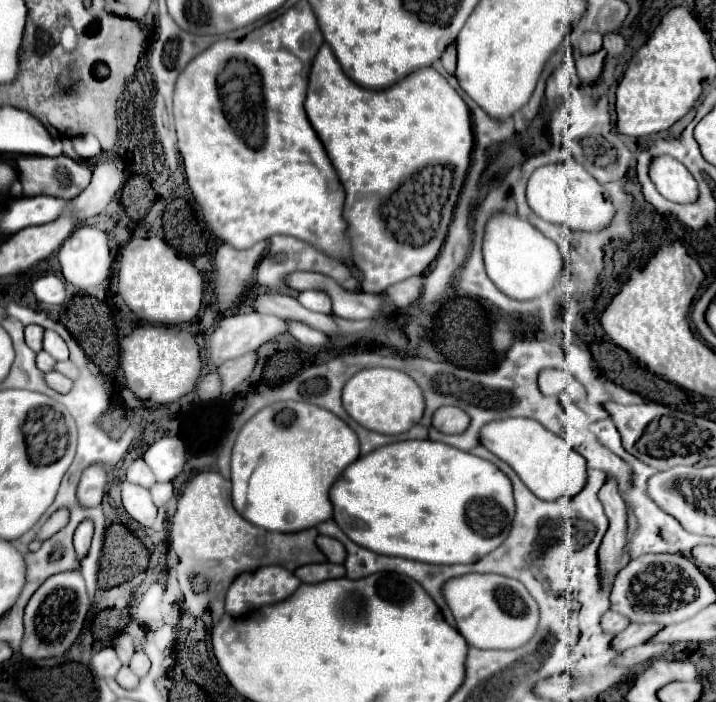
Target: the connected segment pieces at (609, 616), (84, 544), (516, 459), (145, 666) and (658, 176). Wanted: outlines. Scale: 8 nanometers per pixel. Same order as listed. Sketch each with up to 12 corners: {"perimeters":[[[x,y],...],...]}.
{"perimeters":[[[609,610],[603,616],[603,630],[619,634],[631,620]],[[93,522],[77,526],[73,544],[79,560],[87,554],[93,538]],[[531,418],[481,430],[541,500],[577,496],[585,458]],[[135,652],[131,668],[139,678],[149,672],[151,662],[143,652]],[[671,156],[653,158],[649,176],[667,200],[693,204],[699,188]]]}

